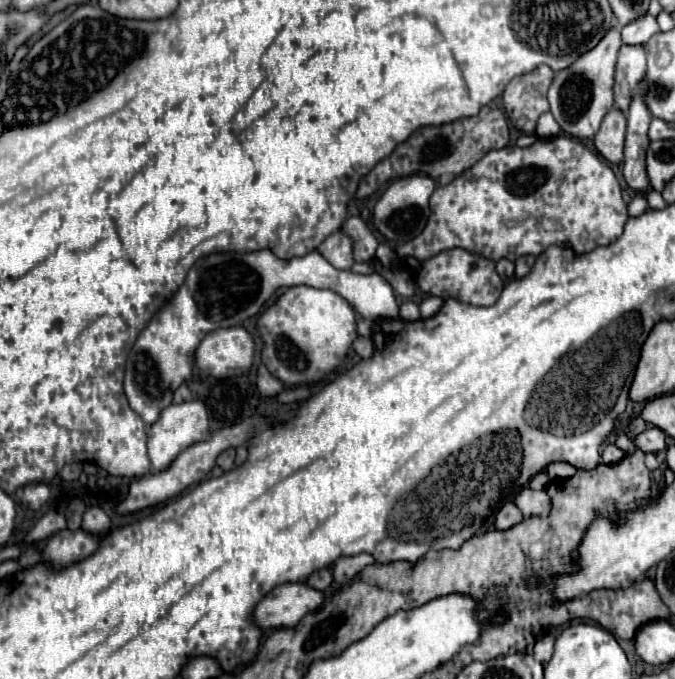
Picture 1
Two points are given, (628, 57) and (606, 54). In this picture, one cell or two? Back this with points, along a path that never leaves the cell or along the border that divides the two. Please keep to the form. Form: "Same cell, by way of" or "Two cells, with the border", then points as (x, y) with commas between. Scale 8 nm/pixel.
Two cells, with the border (615, 105), (614, 83), (616, 63), (619, 55), (619, 50), (621, 49), (621, 46), (624, 43)

